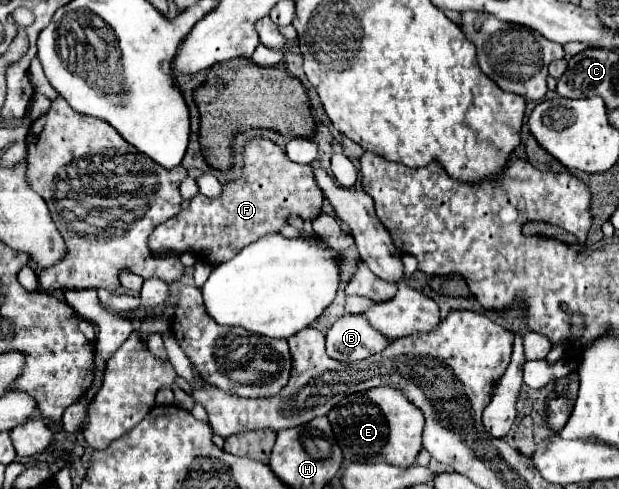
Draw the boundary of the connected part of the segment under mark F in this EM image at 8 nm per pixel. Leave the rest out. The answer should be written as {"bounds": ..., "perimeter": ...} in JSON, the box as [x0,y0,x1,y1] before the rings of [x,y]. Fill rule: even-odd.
{"bounds":[150,139,324,263],"perimeter":[[[256,139],[246,145],[242,179],[226,183],[220,199],[208,199],[196,195],[188,209],[182,209],[176,217],[162,223],[150,235],[150,249],[156,255],[194,251],[206,263],[224,263],[232,259],[242,247],[250,245],[266,233],[280,231],[286,225],[290,213],[298,213],[304,221],[312,221],[322,211],[324,193],[320,191],[314,169],[310,165],[298,165],[272,141]]]}

